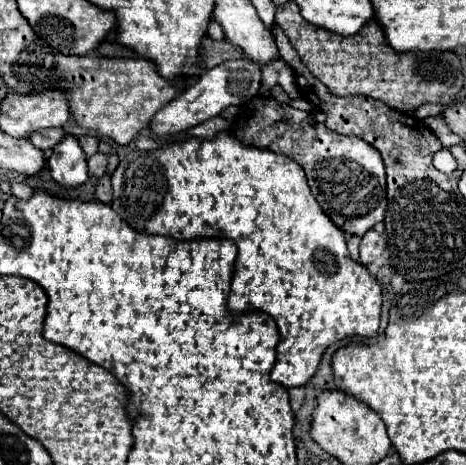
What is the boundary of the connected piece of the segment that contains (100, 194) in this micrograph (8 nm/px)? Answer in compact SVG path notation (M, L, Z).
M103 176L97 184L97 190L95 190L95 198L103 204L109 204L111 202L111 176Z

